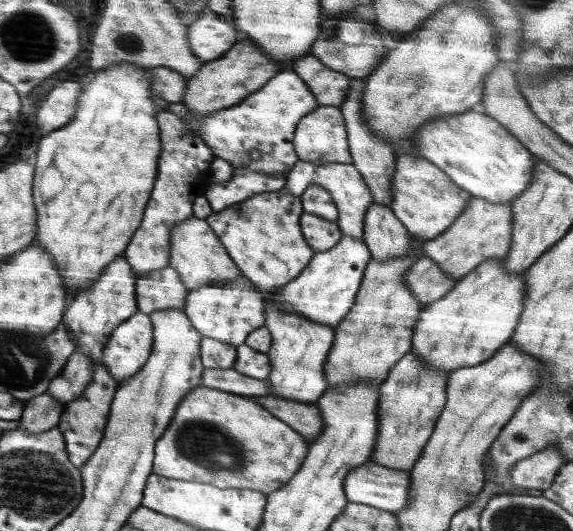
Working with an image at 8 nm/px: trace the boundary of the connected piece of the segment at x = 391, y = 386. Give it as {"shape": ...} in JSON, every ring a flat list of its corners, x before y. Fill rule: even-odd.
{"shape":[[413,349,390,370,389,377,381,385,381,405,378,406,381,425,370,461,396,471,410,473,414,470,446,407,448,381,449,373,429,366]]}

